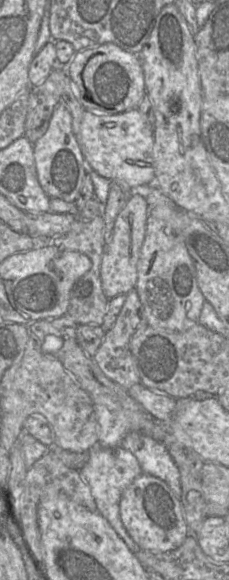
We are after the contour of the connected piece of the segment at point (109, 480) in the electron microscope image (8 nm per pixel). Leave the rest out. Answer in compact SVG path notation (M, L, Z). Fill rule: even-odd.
M118 446L115 448L102 448L95 447L89 450L88 452L77 452L77 453L87 453L87 461L84 466L79 470L82 478L89 485L91 489L92 496L96 502L98 512L109 522L118 536L123 540L129 550L136 554L139 551L139 546L134 542L131 536L128 534L125 529L121 517L120 517L120 501L124 491L128 488L128 486L141 474L143 471L140 467L140 464L137 458L128 450L123 448L122 446Z

